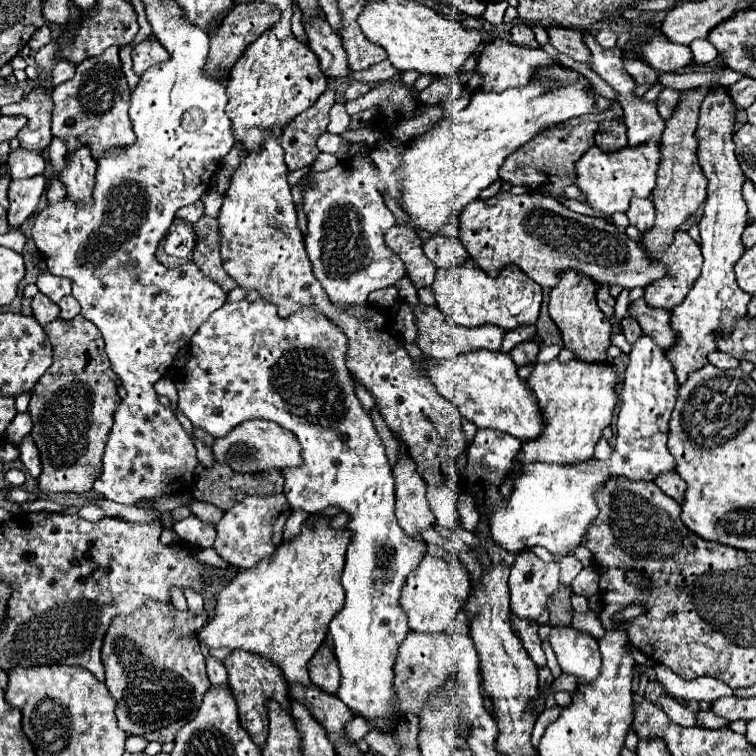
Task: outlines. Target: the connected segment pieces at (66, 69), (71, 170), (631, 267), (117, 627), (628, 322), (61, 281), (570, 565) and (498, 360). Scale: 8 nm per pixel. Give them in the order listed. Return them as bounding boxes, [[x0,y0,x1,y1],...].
[[52,60,76,86],[60,148,96,204],[460,192,666,290],[102,602,210,734],[622,318,644,344],[36,272,70,302],[560,556,582,584],[426,350,540,440]]

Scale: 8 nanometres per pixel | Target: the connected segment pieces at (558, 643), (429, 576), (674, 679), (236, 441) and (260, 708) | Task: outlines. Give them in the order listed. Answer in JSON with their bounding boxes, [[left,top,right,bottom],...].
[[550,628,602,682],[400,556,470,632],[654,664,734,702],[214,420,302,474],[224,650,290,748]]

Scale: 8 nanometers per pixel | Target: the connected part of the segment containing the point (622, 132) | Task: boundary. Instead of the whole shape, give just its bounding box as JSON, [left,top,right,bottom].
[596,120,628,152]

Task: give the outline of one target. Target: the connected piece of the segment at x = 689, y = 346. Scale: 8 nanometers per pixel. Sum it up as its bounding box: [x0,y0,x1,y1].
[666,86,752,384]

